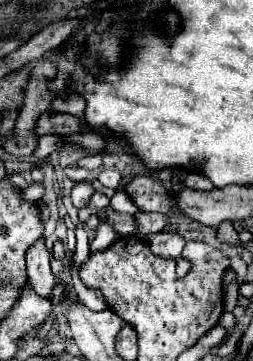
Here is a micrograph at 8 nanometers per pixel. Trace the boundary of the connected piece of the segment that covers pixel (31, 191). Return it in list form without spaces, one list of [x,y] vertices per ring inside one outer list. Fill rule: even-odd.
[[[33,183],[25,189],[25,199],[27,201],[39,201],[39,199],[43,199],[43,193],[45,193],[45,185],[43,183]]]

